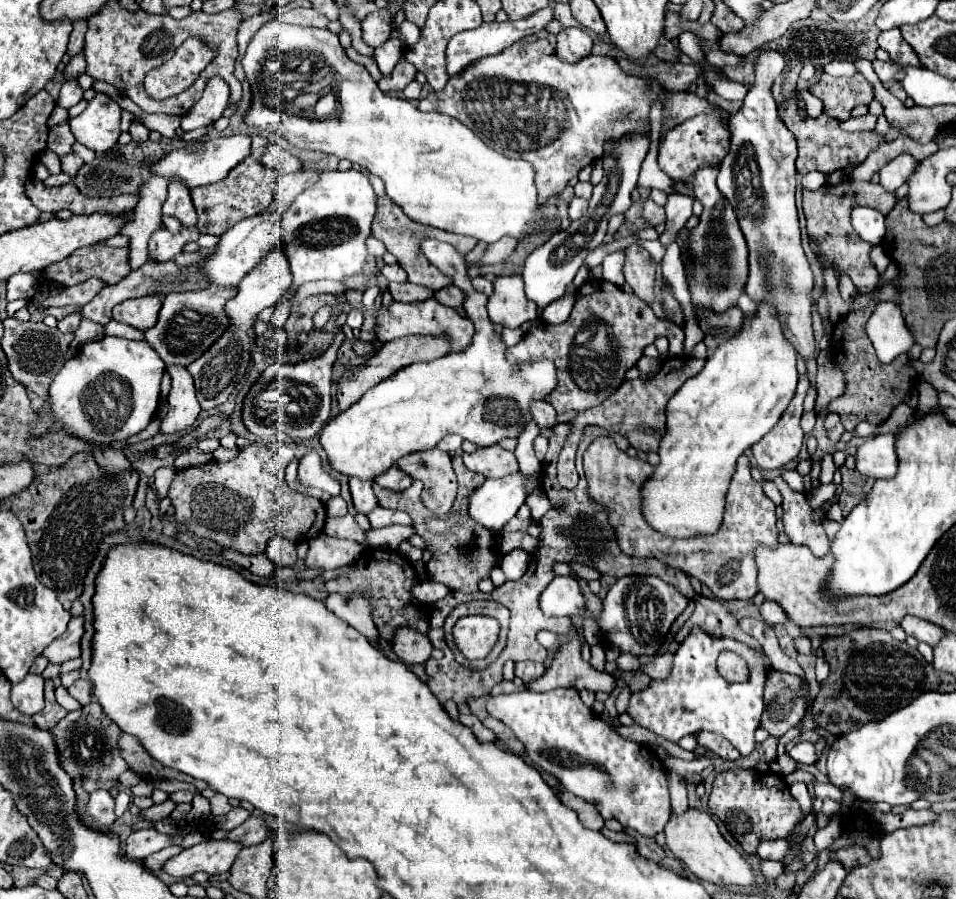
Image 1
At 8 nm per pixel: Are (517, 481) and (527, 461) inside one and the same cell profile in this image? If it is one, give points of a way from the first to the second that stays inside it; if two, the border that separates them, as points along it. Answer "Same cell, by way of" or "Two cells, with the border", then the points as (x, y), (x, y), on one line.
Two cells, with the border (519, 470), (523, 471), (523, 473), (526, 474), (533, 474), (536, 470), (541, 470)

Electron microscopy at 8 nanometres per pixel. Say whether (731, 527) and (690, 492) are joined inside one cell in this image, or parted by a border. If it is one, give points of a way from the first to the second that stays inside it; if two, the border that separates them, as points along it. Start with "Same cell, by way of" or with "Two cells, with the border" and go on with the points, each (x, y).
Two cells, with the border (684, 539), (716, 533), (716, 530), (722, 523), (726, 490), (729, 488), (732, 476)

